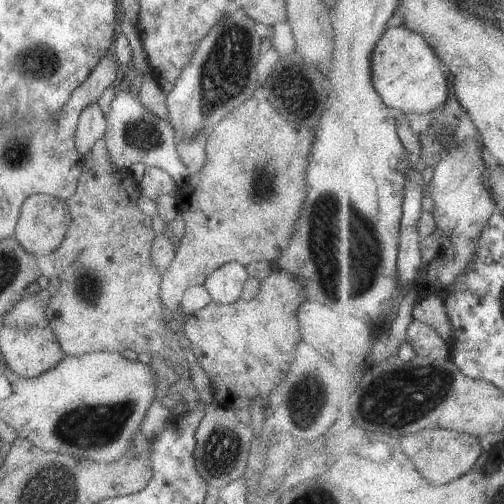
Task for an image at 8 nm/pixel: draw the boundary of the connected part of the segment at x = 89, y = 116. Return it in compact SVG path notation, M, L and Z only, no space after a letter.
M96 102L85 106L79 113L74 134L75 148L82 159L89 156L91 146L104 136L106 120Z

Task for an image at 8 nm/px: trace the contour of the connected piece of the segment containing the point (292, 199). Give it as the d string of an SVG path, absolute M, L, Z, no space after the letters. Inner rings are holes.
M252 96L209 131L205 160L201 170L193 176L191 194L187 192L189 181L185 183L185 188L181 185L179 190L191 202L191 206L196 204L199 208L177 208L183 214L184 233L175 245L169 268L161 274L159 296L164 310L163 322L167 328L171 326L173 313L178 308L184 289L203 285L207 276L222 264L235 261L245 267L250 262L263 260L273 265L283 254L295 230L295 220L305 198L305 170L311 142L313 134L307 128L287 122L271 108L269 102Z

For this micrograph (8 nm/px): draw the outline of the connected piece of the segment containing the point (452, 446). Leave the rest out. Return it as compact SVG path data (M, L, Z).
M434 428L433 430L421 430L417 434L409 434L401 440L405 454L413 460L416 468L431 484L441 486L449 484L453 480L467 474L472 466L479 460L483 448L479 438L463 434L456 430Z

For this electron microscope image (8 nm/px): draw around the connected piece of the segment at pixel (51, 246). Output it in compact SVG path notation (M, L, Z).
M35 193L29 195L21 203L14 228L14 238L25 252L35 258L50 255L63 242L63 237L67 232L68 221L68 208L63 199L58 199L45 193Z

